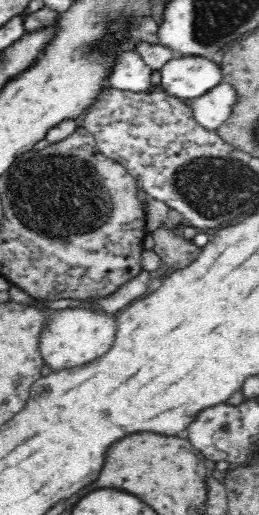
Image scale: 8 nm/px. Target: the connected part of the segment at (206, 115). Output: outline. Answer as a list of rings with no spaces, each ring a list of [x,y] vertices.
[[[219,83],[200,97],[188,102],[196,122],[208,130],[217,130],[232,113],[236,91],[228,83]]]

